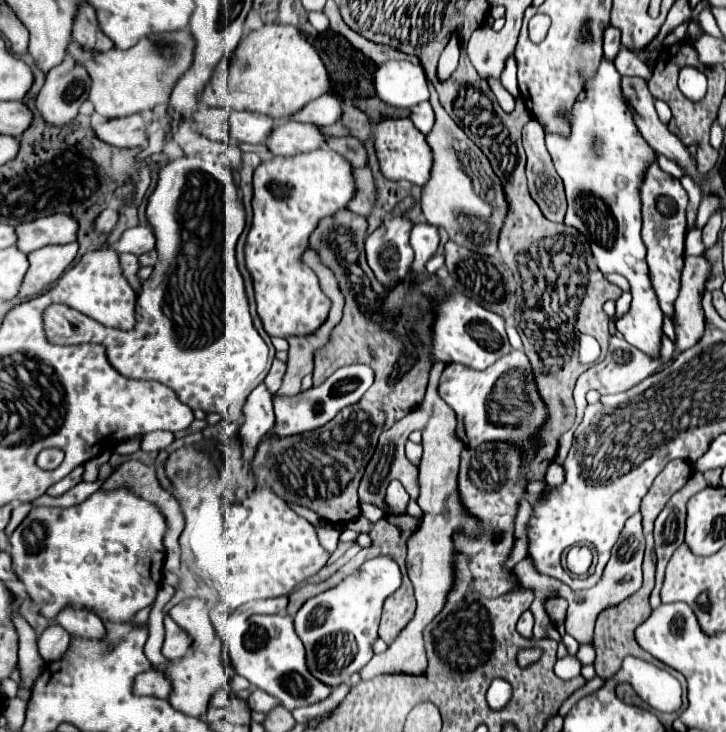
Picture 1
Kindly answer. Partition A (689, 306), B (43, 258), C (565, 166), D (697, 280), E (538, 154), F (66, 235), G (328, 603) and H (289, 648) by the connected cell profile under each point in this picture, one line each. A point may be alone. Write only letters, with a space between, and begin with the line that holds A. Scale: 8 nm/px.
A D
B
C
E
F
G
H

